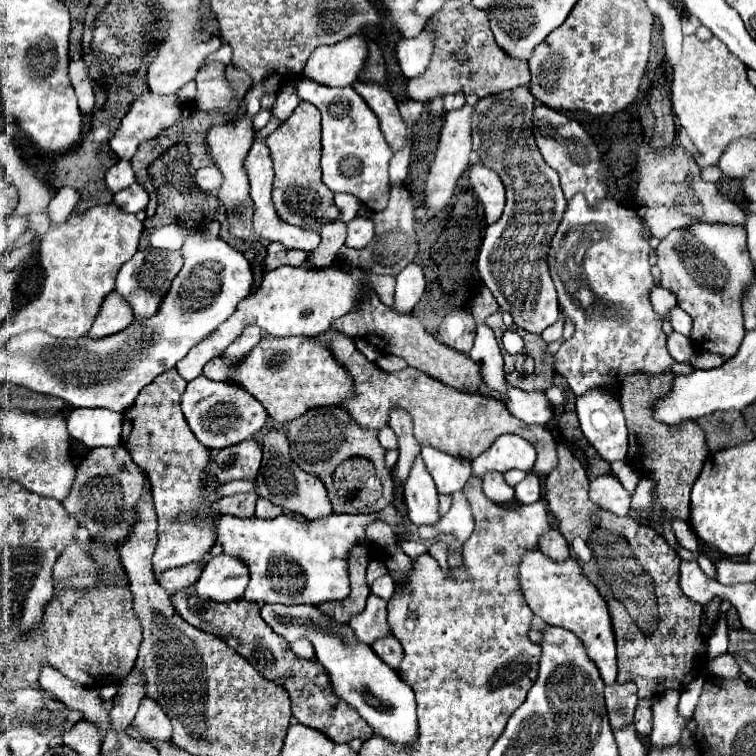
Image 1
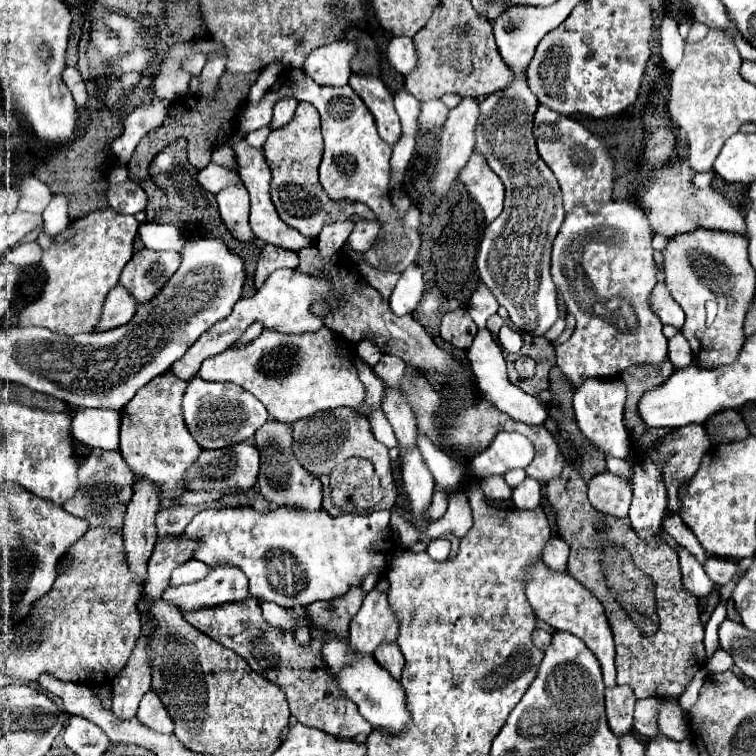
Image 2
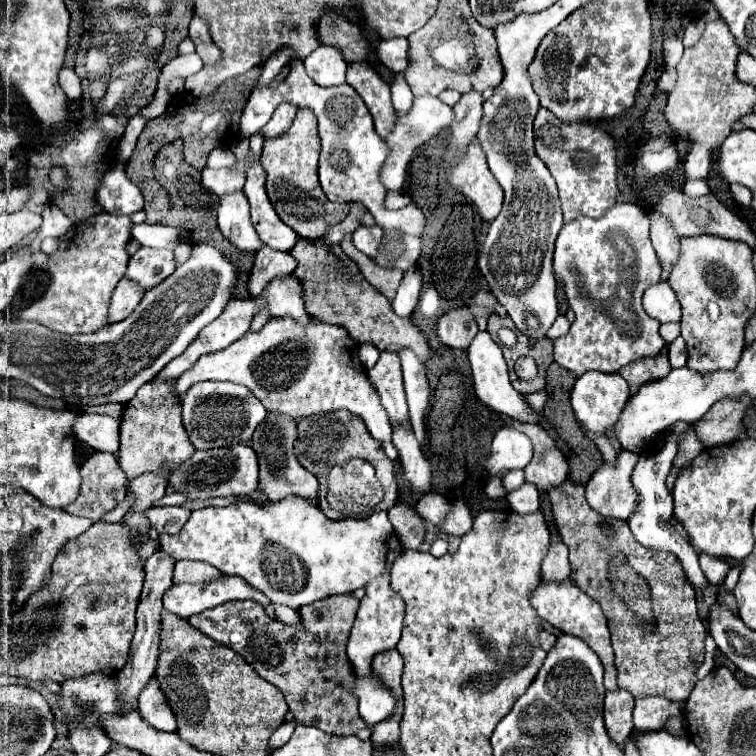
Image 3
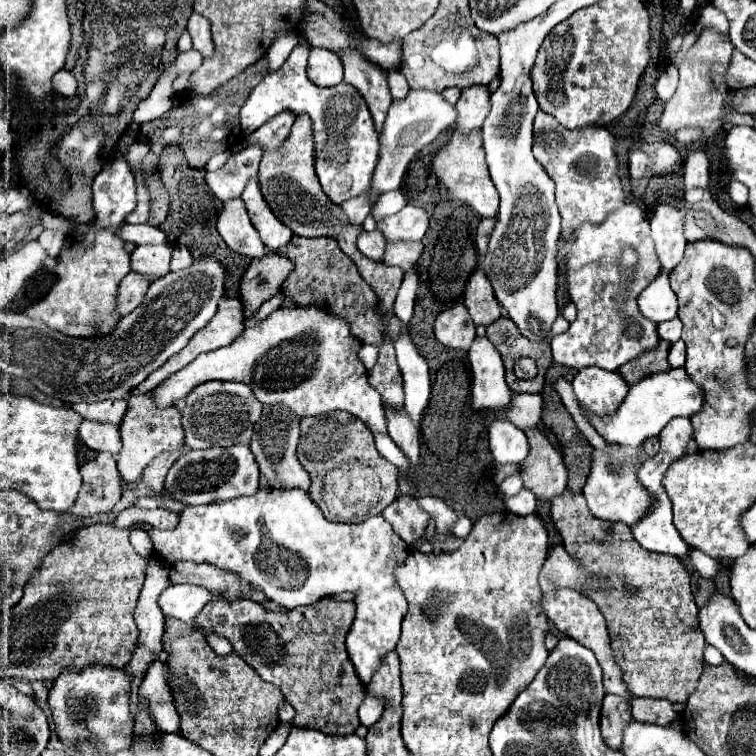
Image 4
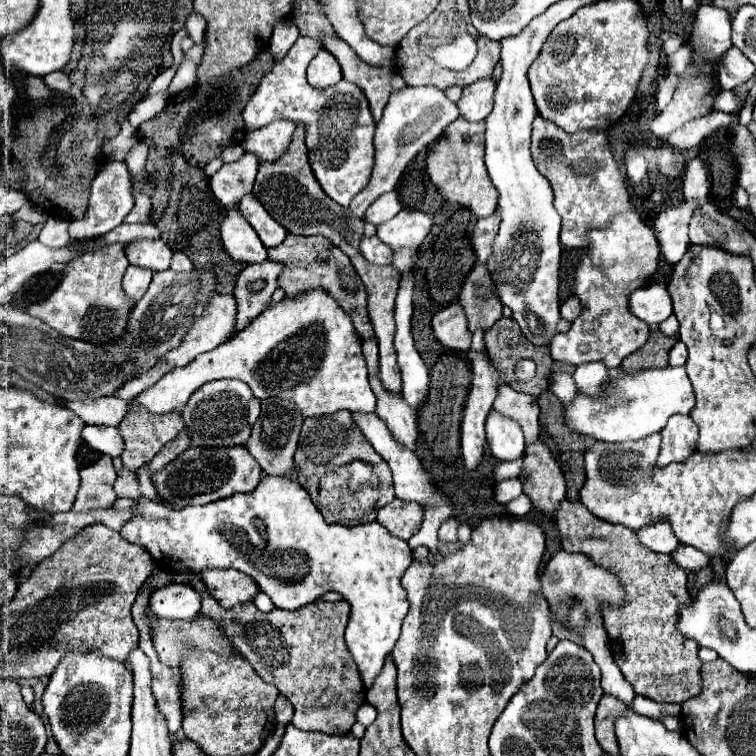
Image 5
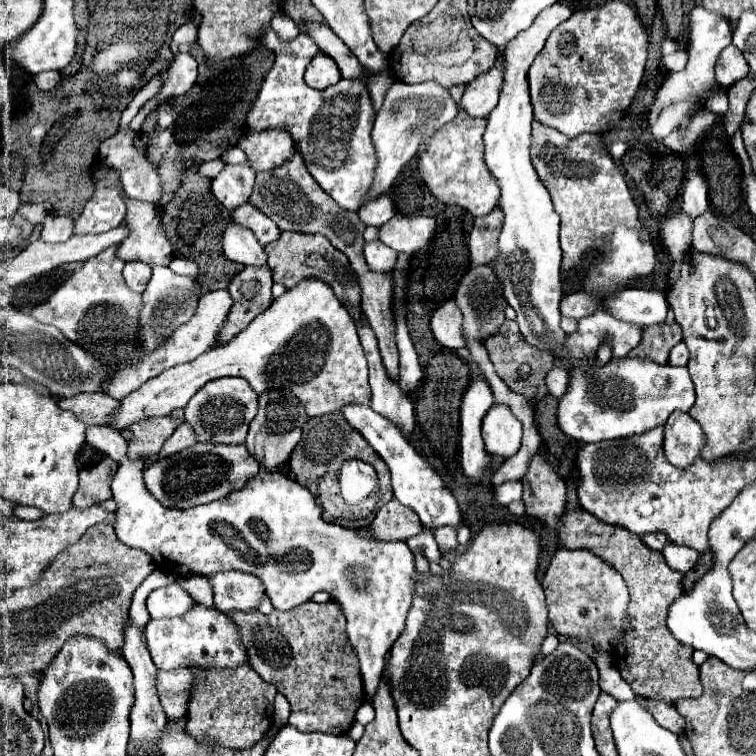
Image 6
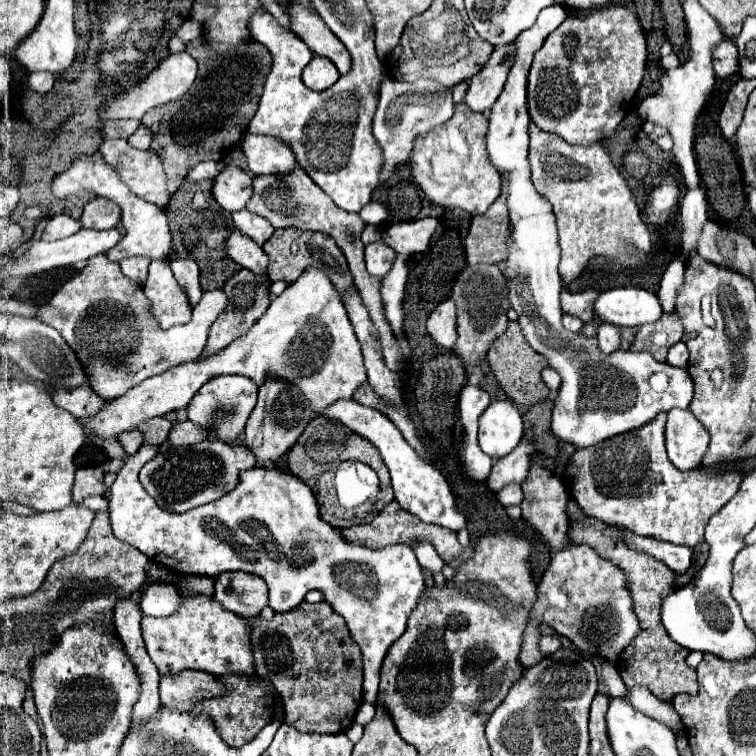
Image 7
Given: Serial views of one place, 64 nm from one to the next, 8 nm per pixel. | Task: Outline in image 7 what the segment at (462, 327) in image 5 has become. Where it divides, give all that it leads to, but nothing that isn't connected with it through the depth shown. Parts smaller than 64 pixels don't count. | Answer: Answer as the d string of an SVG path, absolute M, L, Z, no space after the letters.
M444 300L442 304L438 304L436 310L428 316L426 328L428 328L428 334L436 340L436 344L444 348L452 348L458 340L454 300Z

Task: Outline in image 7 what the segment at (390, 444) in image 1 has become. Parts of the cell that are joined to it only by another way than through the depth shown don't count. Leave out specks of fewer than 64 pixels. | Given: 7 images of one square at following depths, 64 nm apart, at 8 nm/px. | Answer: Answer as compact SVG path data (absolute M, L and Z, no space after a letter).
M308 268L294 284L272 300L270 308L258 318L248 334L212 356L184 362L144 380L124 396L110 400L96 416L80 420L80 424L84 424L86 432L94 432L102 438L130 432L144 420L186 408L192 396L208 380L222 374L248 376L256 386L270 376L286 380L300 388L314 414L320 414L340 398L352 398L352 394L366 382L366 368L348 312L328 276L318 268Z

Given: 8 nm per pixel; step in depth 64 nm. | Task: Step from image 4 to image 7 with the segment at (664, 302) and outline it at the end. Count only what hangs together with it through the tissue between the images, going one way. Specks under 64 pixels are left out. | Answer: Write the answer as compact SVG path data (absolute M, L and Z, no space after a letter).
M634 286L602 292L594 304L594 312L604 322L630 328L656 322L664 314L656 294Z

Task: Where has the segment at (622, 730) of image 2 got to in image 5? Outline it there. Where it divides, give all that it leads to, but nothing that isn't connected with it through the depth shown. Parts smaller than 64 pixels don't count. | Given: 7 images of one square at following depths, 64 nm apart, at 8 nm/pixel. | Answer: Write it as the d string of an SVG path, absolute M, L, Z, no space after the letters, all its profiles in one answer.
M604 694L600 704L598 704L598 712L596 712L596 738L600 742L600 746L608 752L608 754L616 754L618 752L618 740L614 734L614 722L624 716L624 712L628 710L628 706L624 702L620 702L618 698Z

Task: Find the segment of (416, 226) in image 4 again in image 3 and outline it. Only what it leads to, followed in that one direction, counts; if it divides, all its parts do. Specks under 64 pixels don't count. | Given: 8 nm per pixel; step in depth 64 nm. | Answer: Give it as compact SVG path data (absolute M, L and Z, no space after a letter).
M302 60L288 62L276 80L270 86L258 88L250 94L248 104L240 116L240 133L248 138L268 124L272 112L280 102L292 102L296 106L308 106L318 118L318 132L322 138L322 154L320 154L320 184L330 202L362 202L368 212L376 218L376 224L386 230L402 230L404 234L421 236L426 225L422 210L414 203L402 210L390 211L384 206L386 188L380 184L380 168L388 158L388 144L376 134L372 116L358 98L358 94L348 86L332 86L324 88L310 80L304 70Z

